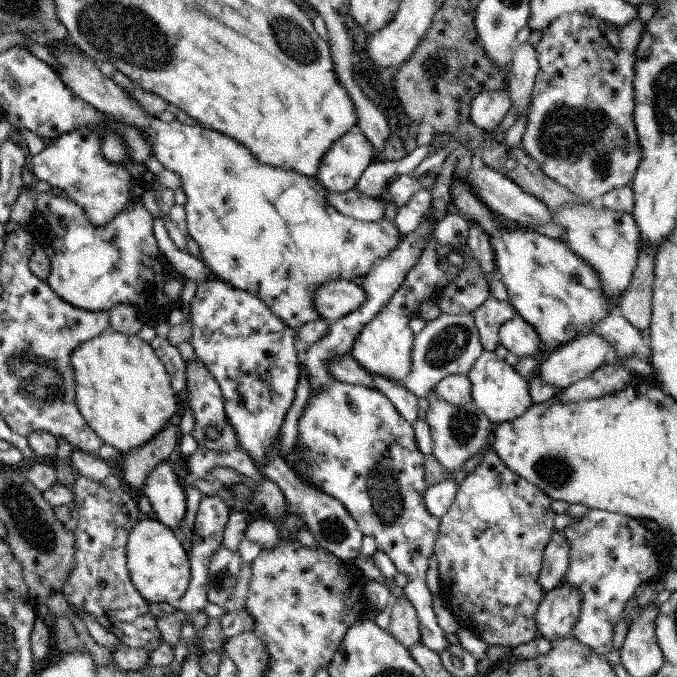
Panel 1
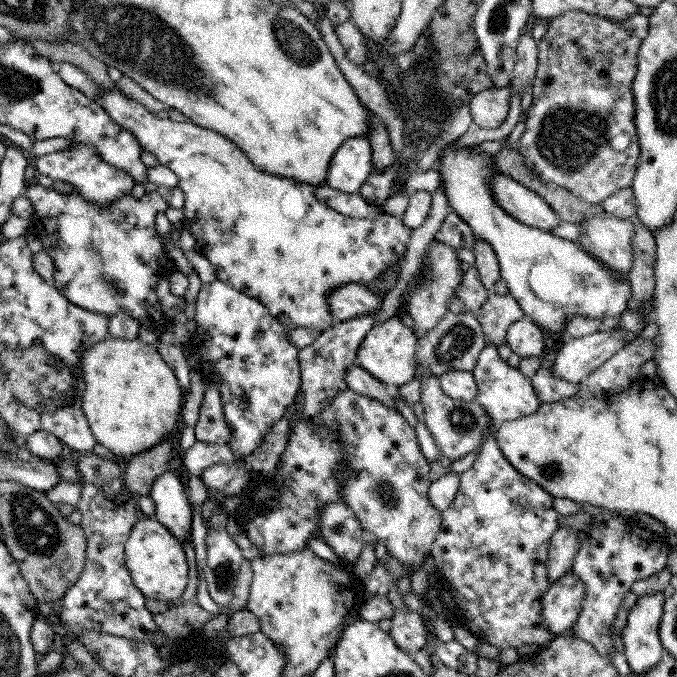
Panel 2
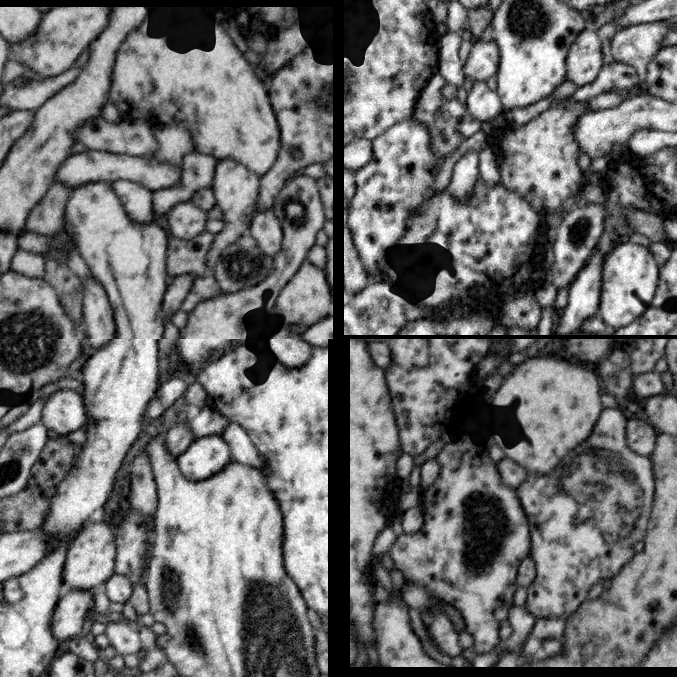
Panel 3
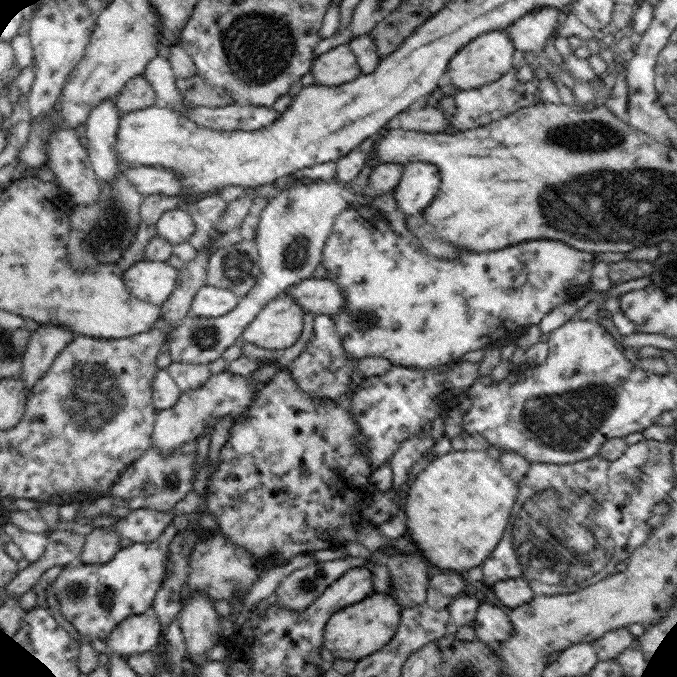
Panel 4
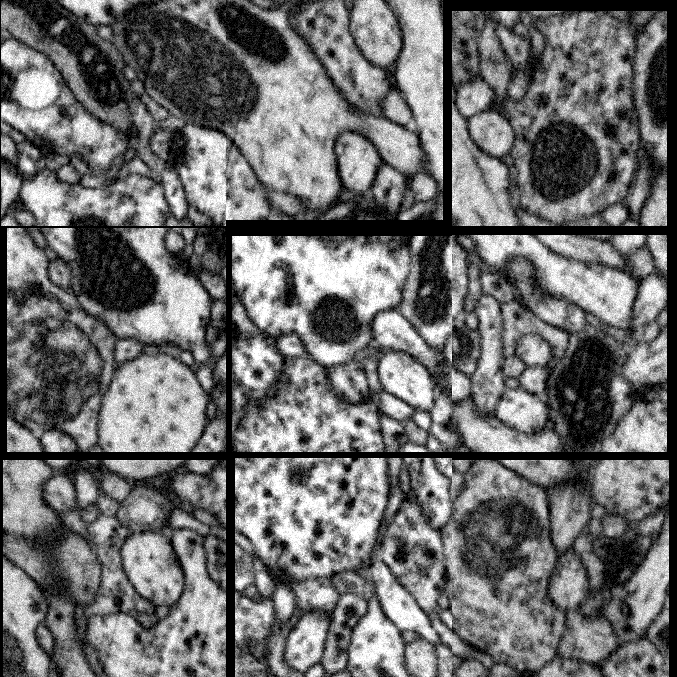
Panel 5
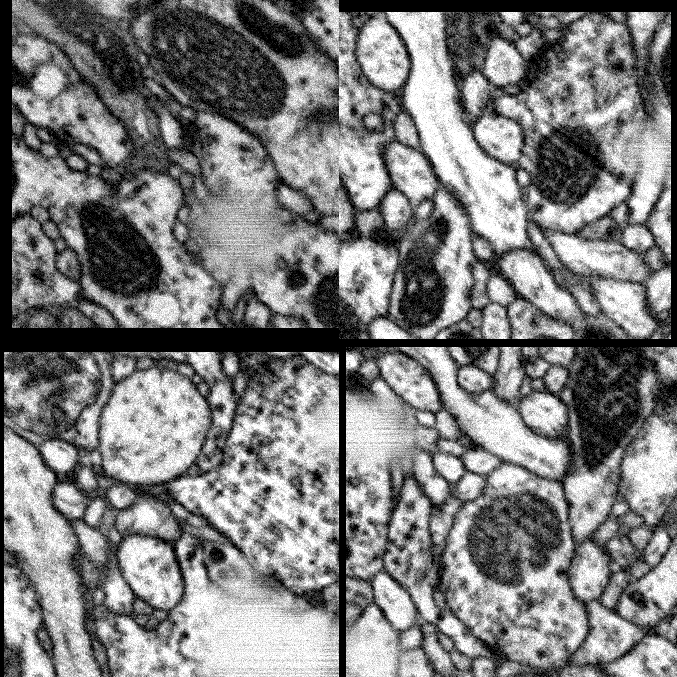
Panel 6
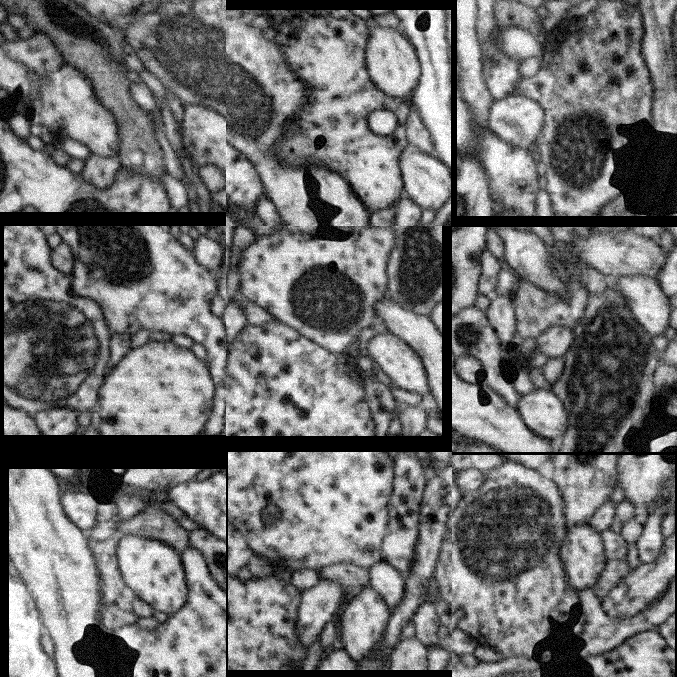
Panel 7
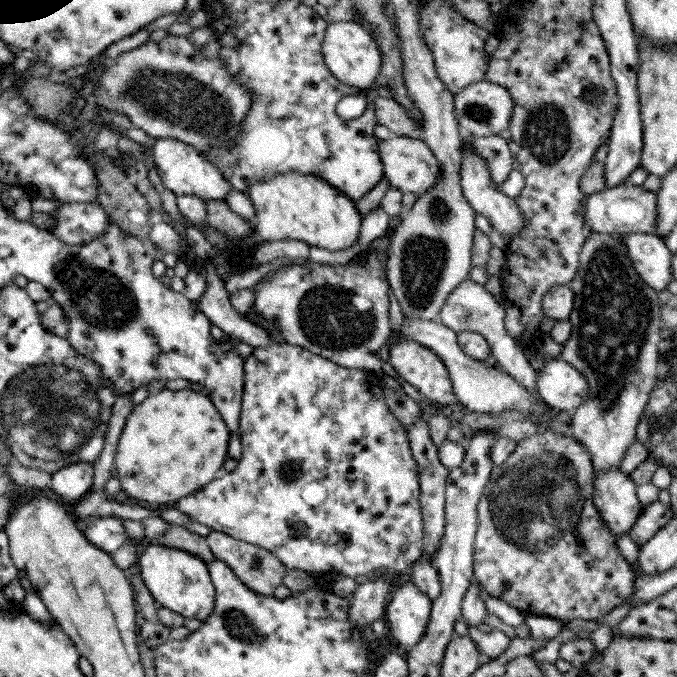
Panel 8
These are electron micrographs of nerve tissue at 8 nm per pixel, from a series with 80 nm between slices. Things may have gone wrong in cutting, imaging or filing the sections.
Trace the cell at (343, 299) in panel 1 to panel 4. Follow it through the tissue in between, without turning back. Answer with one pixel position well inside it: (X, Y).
(320, 296)

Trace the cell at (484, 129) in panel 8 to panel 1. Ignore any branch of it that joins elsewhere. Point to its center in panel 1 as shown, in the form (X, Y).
(488, 109)

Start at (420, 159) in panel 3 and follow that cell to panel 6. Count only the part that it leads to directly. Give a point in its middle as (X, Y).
(436, 488)

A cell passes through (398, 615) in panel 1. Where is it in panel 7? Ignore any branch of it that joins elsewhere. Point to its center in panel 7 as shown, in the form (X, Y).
(408, 663)

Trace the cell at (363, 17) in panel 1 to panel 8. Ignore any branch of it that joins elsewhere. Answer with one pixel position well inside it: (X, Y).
(350, 51)

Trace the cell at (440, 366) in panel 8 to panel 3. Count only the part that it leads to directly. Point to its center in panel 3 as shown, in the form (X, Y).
(305, 298)

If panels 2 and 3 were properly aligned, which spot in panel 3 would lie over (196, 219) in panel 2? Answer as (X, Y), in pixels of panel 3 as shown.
(381, 512)

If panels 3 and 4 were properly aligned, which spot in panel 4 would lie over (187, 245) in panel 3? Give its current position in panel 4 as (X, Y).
(204, 223)

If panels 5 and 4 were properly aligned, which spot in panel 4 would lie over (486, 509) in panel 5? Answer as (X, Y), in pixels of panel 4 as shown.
(116, 381)

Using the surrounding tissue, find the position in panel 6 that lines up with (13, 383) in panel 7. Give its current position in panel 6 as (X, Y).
(14, 413)

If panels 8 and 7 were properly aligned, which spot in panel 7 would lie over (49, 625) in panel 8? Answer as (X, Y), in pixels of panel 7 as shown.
(16, 593)

